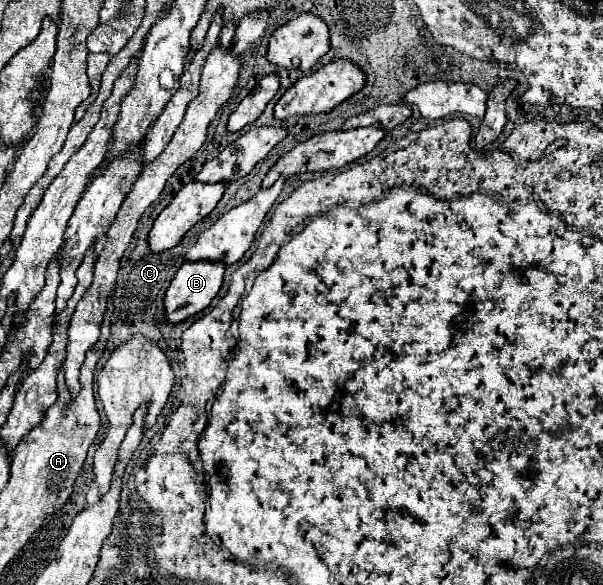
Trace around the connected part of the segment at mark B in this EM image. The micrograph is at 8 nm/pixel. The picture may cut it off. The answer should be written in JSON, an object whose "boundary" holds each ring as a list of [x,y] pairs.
{"boundary":[[[186,261],[174,275],[166,295],[166,321],[182,323],[210,305],[222,287],[224,265],[212,261]]]}

